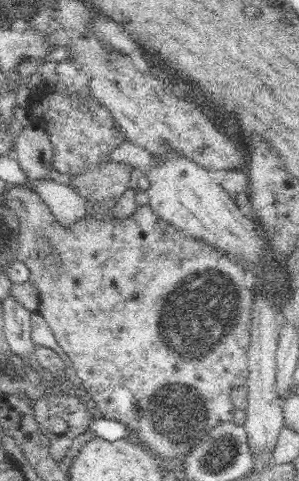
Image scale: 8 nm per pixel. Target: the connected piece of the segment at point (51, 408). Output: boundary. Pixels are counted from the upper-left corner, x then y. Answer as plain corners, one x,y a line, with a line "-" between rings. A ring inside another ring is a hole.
48,393
32,403
34,405
33,413
39,428
50,439
50,452
52,452
56,461
60,462
67,451
72,449
74,437
90,430
90,420
94,419
94,416
76,394
66,395
66,393
63,393
56,395
55,393

